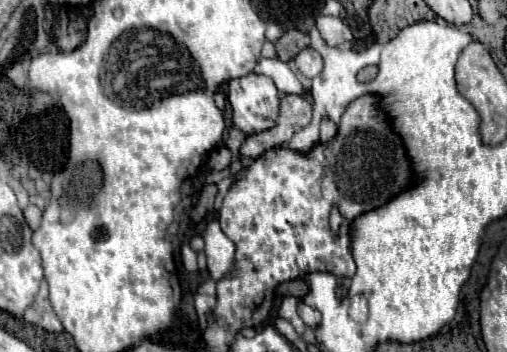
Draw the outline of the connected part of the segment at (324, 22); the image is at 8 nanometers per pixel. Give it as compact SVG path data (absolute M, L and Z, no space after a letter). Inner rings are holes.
M319 16L317 30L327 46L339 46L353 38L351 28L341 18L333 18L333 16Z

